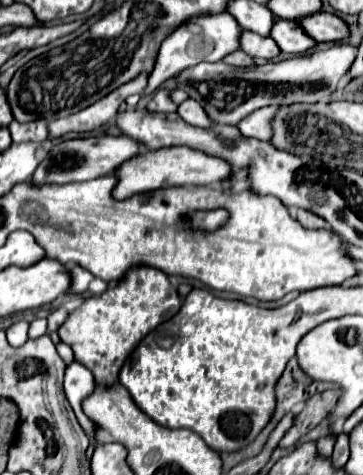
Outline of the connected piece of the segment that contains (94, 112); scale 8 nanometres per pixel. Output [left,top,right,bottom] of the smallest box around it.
[46,76,146,140]

